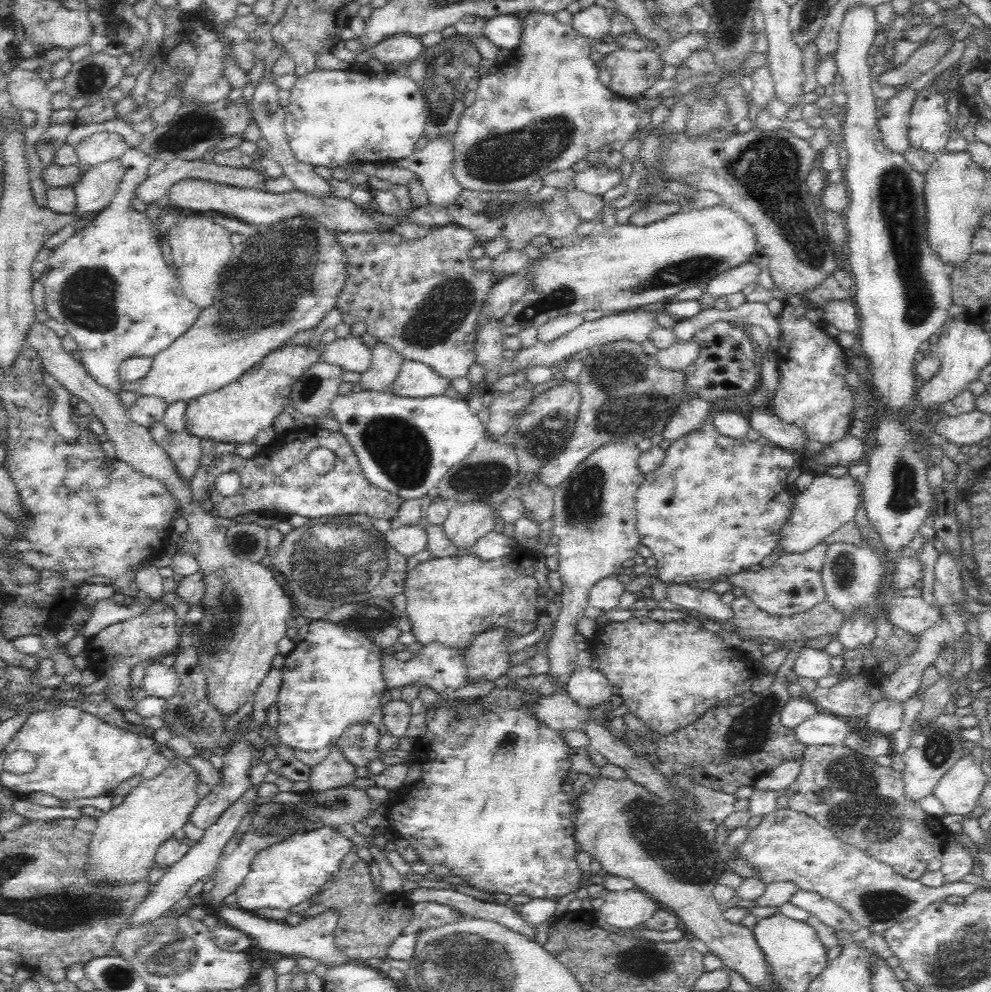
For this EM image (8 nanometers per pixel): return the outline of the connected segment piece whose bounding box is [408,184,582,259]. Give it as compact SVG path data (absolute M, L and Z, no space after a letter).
M544 184L534 194L530 194L528 189L523 191L476 191L463 188L452 204L438 207L429 202L424 206L410 209L408 217L414 223L427 229L454 224L456 227L469 230L475 241L470 245L468 257L478 259L485 256L482 244L488 240L494 240L494 238L504 238L508 242L510 250L523 250L524 246L539 234L557 239L564 236L576 236L576 228L582 220L579 220L578 215L570 208L567 201L567 190Z

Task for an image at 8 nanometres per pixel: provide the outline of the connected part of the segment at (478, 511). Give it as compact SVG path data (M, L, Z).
M466 501L450 508L443 530L456 548L468 548L493 532L498 509L490 501Z

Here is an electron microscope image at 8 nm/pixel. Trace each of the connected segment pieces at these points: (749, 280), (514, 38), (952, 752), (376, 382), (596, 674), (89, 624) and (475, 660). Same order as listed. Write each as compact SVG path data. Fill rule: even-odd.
M752 260L744 262L744 264L736 266L736 268L718 274L710 284L707 285L706 294L717 299L734 292L740 292L747 285L758 283L758 276L760 276L760 264L756 264L756 262L752 262Z
M503 14L487 18L483 36L494 46L515 51L522 34L522 21L516 14Z
M942 711L937 717L930 721L921 720L920 716L916 719L918 724L912 725L910 732L910 746L900 754L897 760L900 760L904 766L904 772L901 776L905 785L906 797L911 800L920 801L929 795L933 795L938 782L944 777L944 774L956 764L962 756L965 740L962 738L962 720L956 714L948 714Z
M376 342L371 348L370 370L361 373L359 384L362 391L386 392L392 390L403 361L402 355L386 342Z
M582 666L574 670L565 684L565 691L580 706L591 709L612 698L613 686L600 670Z
M102 598L98 600L92 610L92 616L88 618L85 625L83 635L88 640L92 635L98 634L102 628L106 628L109 624L138 616L143 611L145 606L140 604L118 604L112 598Z
M499 626L494 627L488 630L485 630L484 632L478 633L471 645L465 649L464 652L464 661L466 661L466 670L468 671L468 684L469 682L478 682L478 680L484 680L484 682L492 681L494 682L496 679L498 679L500 676L504 675L508 668L510 668L510 646L512 646L512 640L517 637L517 635L514 633L514 636L510 636L510 627L506 626Z

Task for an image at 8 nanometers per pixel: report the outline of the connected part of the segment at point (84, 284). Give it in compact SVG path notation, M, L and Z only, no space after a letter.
M129 148L120 157L126 166L126 174L118 184L116 194L106 208L94 215L88 226L72 234L63 244L50 253L48 268L42 274L40 283L44 287L43 309L49 319L66 326L81 352L80 362L86 371L119 396L122 391L119 379L119 365L128 357L153 357L174 343L195 323L201 310L186 300L182 286L175 272L168 268L168 262L160 250L160 234L154 229L146 213L132 207L137 186L148 177L150 158Z

